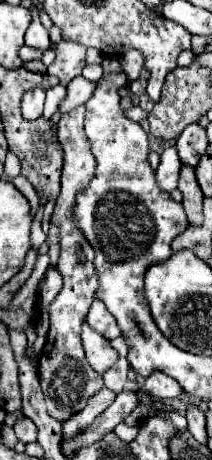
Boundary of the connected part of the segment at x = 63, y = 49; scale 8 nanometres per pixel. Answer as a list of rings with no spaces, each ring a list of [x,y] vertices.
[[[61,40],[55,46],[55,60],[53,64],[47,68],[49,74],[57,74],[57,78],[61,80],[61,84],[69,84],[75,76],[81,74],[83,66],[85,66],[85,54],[87,48],[83,44],[75,44],[69,40]]]

